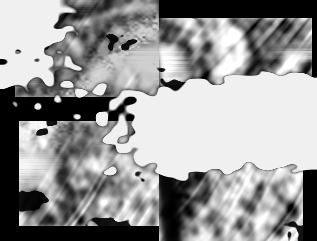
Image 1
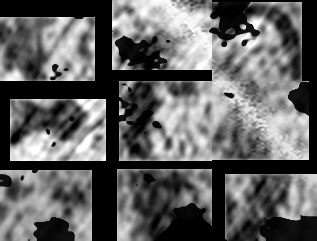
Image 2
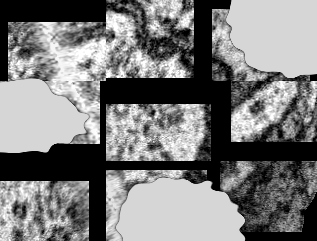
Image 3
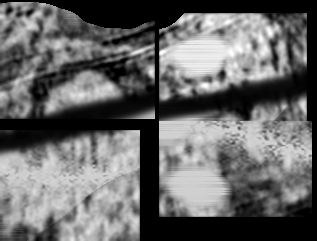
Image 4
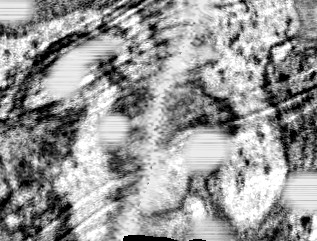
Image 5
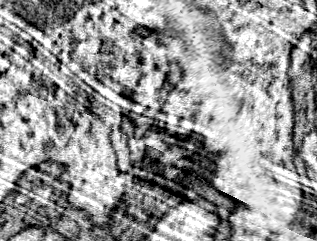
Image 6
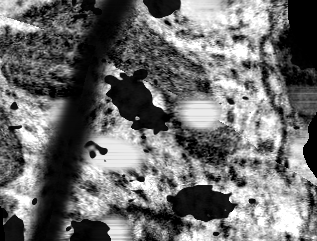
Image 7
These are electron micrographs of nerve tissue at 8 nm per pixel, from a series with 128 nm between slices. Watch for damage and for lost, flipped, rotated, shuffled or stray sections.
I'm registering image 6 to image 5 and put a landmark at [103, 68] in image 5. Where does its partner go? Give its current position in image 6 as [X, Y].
[126, 68]

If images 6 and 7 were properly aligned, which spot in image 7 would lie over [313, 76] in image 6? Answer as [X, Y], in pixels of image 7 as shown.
[288, 89]

